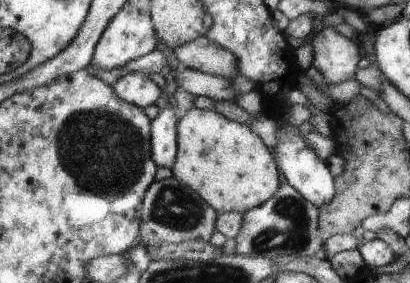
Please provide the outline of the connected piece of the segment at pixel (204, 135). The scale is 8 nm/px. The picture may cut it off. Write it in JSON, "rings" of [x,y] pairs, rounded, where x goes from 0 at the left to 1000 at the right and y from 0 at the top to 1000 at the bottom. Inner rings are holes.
{"rings":[[[471,378],[441,403],[437,424],[434,558],[422,587],[424,622],[461,664],[471,664],[529,749],[578,749],[598,760],[607,742],[646,721],[685,661],[683,590],[651,509],[607,445],[571,431],[522,389]]]}

